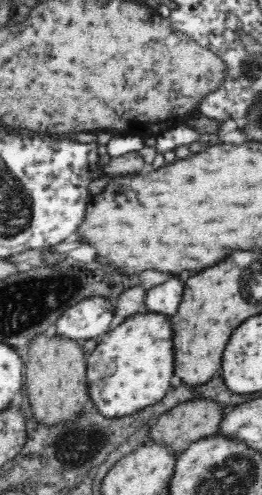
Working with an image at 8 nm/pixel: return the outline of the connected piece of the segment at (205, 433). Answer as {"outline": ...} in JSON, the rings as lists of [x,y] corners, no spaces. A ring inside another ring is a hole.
{"outline":[[[201,397],[187,400],[173,407],[169,412],[164,412],[158,423],[152,427],[148,441],[169,445],[175,453],[181,454],[195,441],[218,434],[225,411],[225,406],[214,398]]]}

